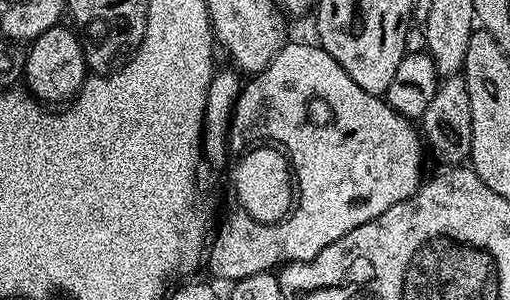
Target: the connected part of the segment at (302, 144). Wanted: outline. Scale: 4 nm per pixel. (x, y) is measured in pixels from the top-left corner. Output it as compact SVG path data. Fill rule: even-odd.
M291 40L283 46L262 73L253 74L243 84L242 93L238 97L242 101L242 109L246 109L246 105L254 105L254 109L258 109L258 105L262 105L262 113L266 113L266 117L270 117L270 129L274 129L274 137L282 137L282 141L286 141L286 145L290 145L290 153L294 153L294 165L298 165L298 177L302 177L302 209L298 209L298 217L294 217L294 221L290 221L290 225L282 225L282 229L258 229L258 225L250 225L250 221L246 221L246 217L224 217L218 234L215 237L213 234L212 240L209 242L208 261L210 257L211 271L220 280L226 281L225 283L239 281L248 275L274 271L279 266L289 265L291 261L307 261L320 255L320 251L324 251L324 247L336 243L336 239L348 235L348 231L356 231L356 227L368 223L376 215L388 211L388 207L392 207L418 192L418 186L424 181L424 176L422 177L424 140L419 126L411 118L401 117L393 107L386 104L381 96L364 91L350 78L348 71L344 71L344 67L340 67L340 63L336 63L336 59L332 59L332 55L328 55L328 51L322 48L321 44L305 45L302 41L293 41Z

